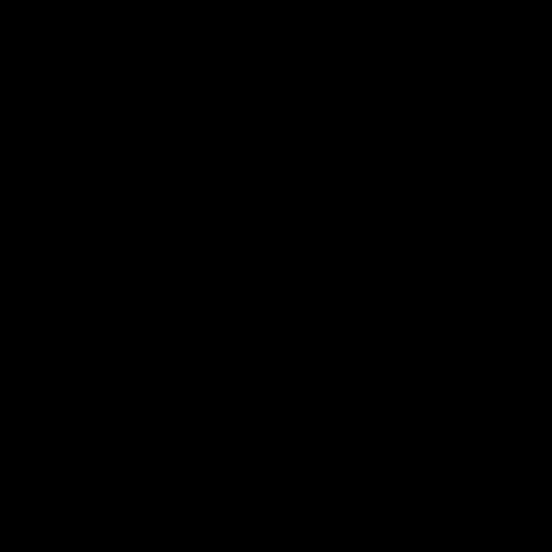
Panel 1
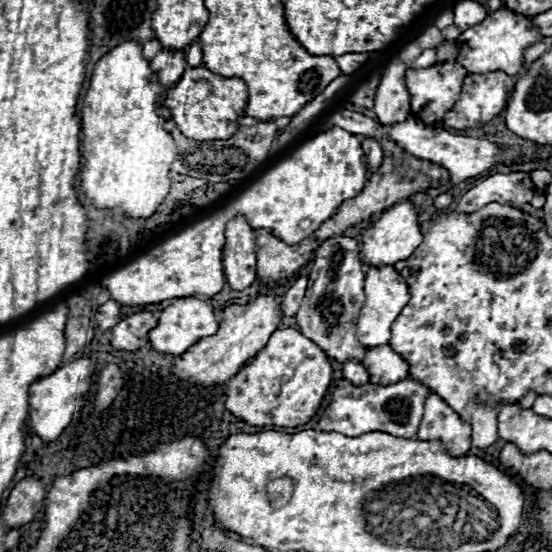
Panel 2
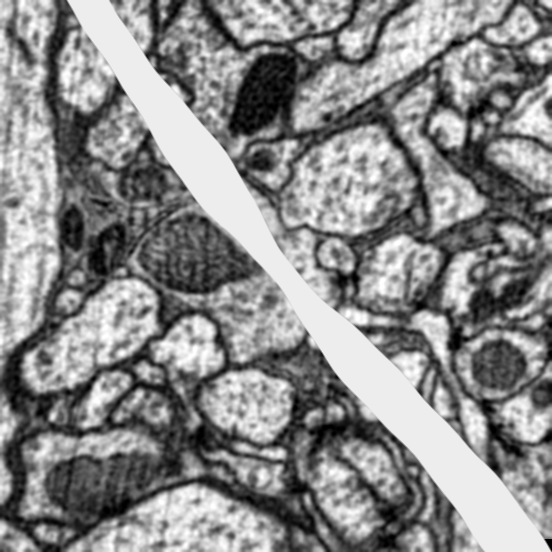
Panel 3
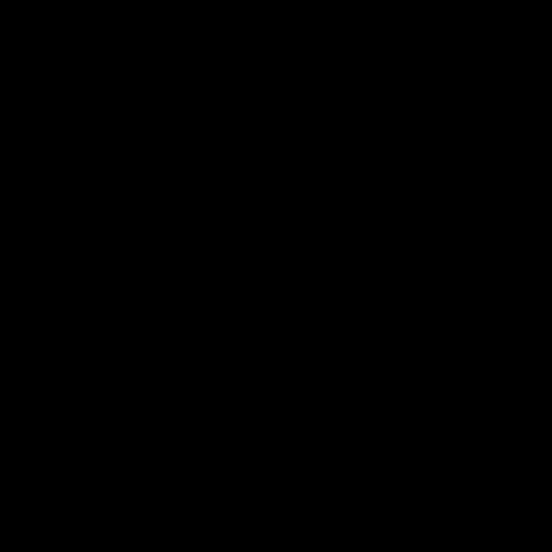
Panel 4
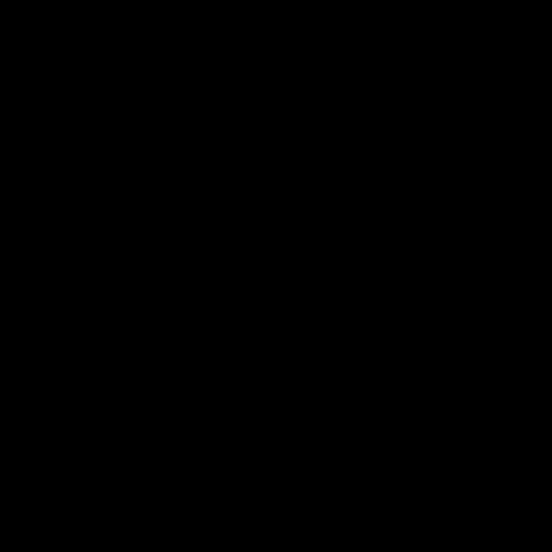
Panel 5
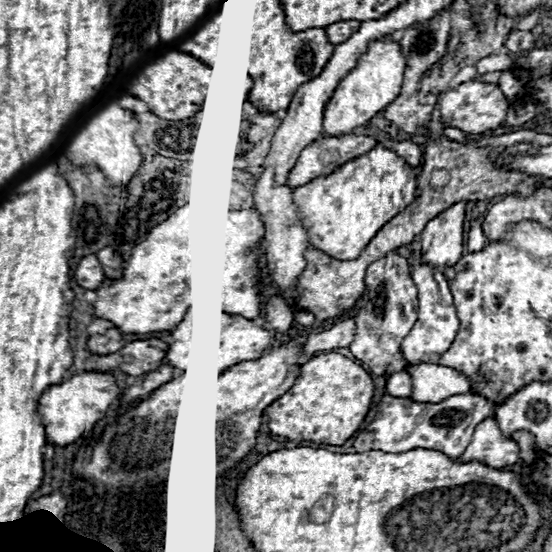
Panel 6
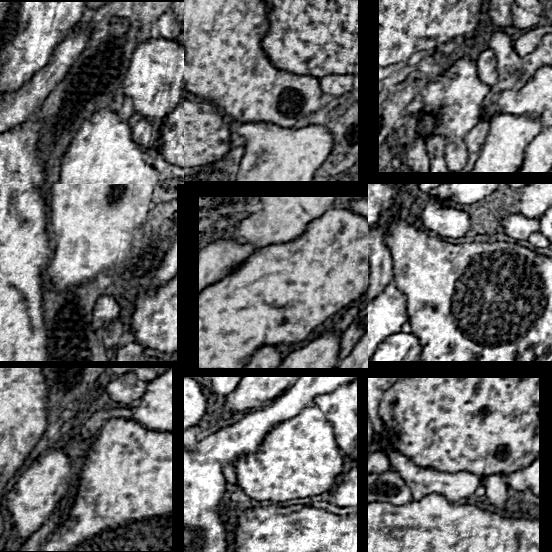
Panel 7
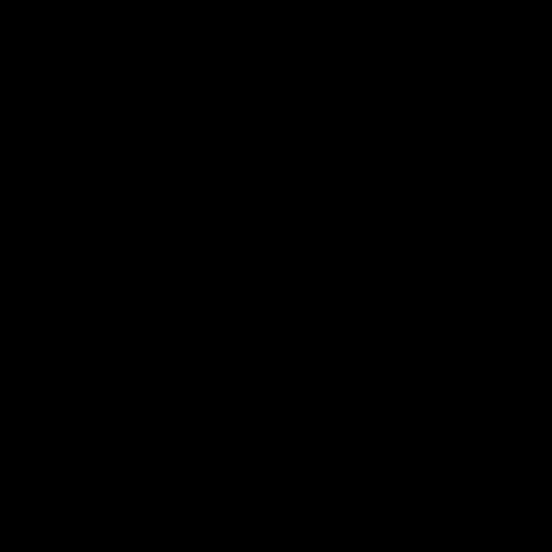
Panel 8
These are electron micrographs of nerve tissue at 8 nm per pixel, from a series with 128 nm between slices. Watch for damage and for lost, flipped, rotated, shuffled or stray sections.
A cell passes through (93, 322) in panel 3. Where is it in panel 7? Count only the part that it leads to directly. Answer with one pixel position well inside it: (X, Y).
(281, 293)

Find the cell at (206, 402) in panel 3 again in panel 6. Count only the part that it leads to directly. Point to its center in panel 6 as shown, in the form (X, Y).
(329, 402)

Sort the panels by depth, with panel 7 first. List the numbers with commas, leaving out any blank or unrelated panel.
7, 2, 6, 3

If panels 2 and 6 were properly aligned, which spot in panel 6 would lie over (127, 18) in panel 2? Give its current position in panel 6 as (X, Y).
(136, 40)

